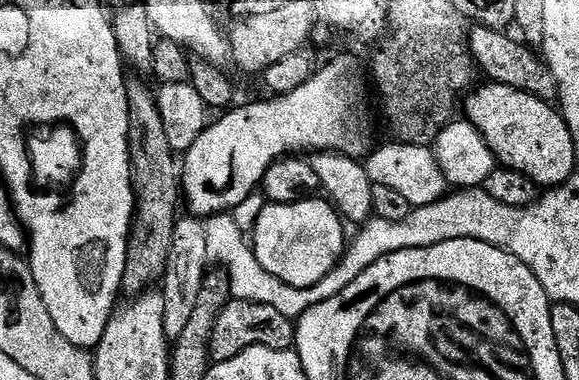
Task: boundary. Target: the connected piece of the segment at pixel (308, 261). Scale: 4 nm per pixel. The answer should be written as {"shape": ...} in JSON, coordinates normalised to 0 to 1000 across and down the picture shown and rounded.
{"shape":[[[537,521],[509,537],[461,534],[439,597],[435,650],[463,721],[497,753],[530,758],[546,753],[591,682],[601,650],[596,597],[584,550],[563,521]]]}

